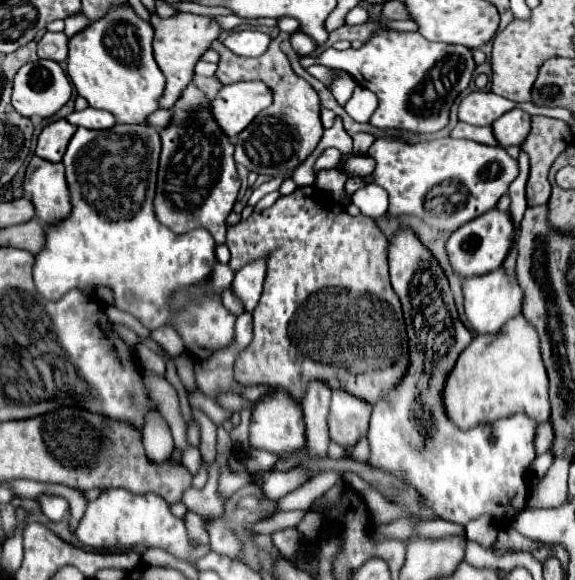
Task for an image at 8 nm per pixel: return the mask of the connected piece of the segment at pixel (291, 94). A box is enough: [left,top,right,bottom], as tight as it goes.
[210,40,324,178]

